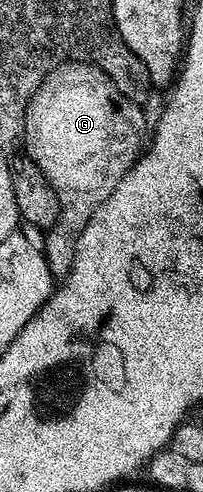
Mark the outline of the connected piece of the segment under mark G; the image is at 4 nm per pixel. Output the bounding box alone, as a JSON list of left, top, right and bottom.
[24,60,148,198]

